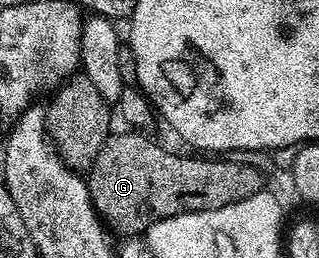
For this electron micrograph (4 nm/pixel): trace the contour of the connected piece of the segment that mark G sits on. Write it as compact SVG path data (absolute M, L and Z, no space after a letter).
M136 130L113 131L102 142L98 158L94 158L92 167L86 173L88 193L97 216L113 233L121 232L121 237L136 238L147 233L154 222L187 212L205 212L215 208L234 206L251 196L261 195L264 176L252 164L243 164L240 158L205 158L200 154L179 156L176 152L167 152L160 144L147 140L147 135Z

